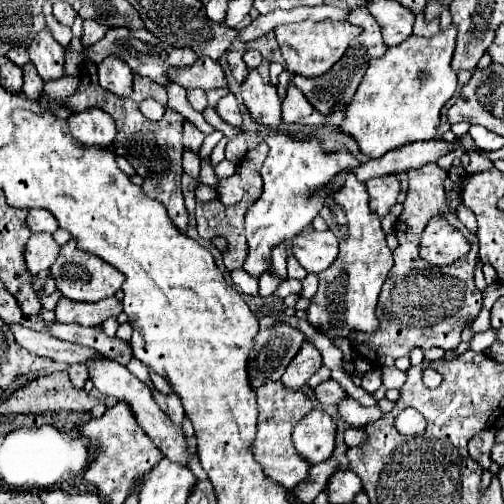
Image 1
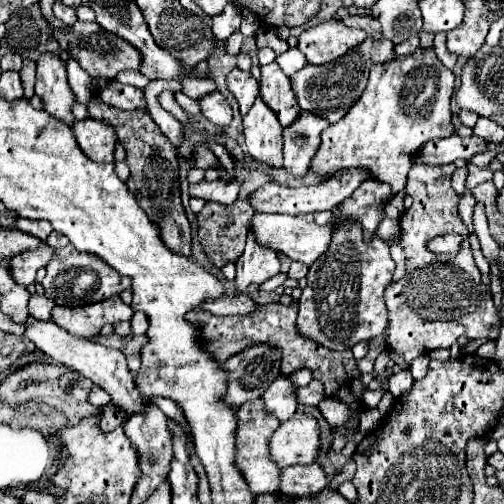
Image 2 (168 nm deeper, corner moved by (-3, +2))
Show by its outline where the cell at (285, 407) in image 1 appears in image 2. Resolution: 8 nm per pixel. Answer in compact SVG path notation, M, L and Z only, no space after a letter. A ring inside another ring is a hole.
M251 400L237 408L237 434L235 434L235 468L239 468L245 478L249 490L253 494L267 494L279 490L279 468L271 464L271 456L267 456L267 436L275 432L279 420L271 420L271 416L263 416L263 400Z

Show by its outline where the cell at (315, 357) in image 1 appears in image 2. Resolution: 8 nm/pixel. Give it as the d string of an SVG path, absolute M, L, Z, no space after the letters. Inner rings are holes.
M279 376L261 396L263 400L263 408L267 414L271 414L273 418L277 418L279 422L289 420L295 410L295 386L287 380L287 376Z

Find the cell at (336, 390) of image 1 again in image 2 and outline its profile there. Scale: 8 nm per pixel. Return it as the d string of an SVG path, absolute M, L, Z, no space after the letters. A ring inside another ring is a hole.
M311 380L307 386L297 388L297 402L305 406L317 406L323 400L323 384L319 380Z

